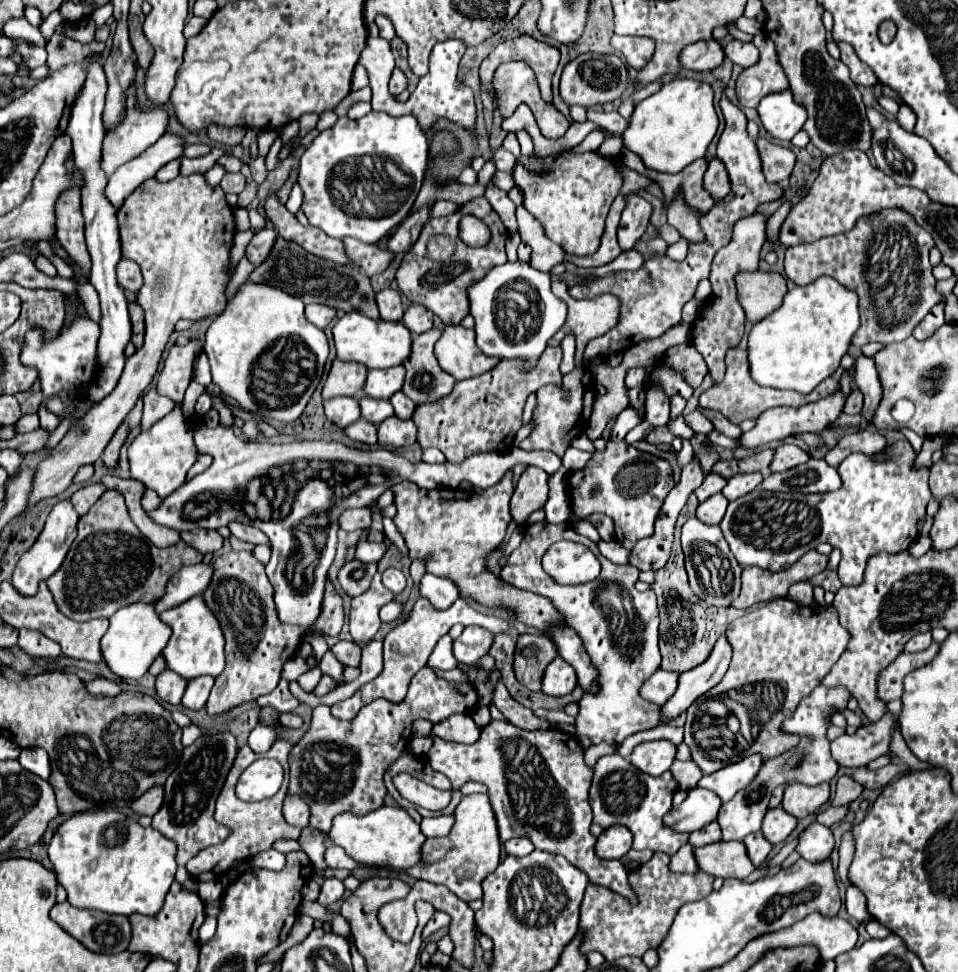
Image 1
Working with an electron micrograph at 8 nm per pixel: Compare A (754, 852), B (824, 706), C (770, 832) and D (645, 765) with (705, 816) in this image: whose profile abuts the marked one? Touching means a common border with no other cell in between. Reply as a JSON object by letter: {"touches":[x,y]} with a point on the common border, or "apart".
{"A":"apart","B":{"touches":[718,812]},"C":"apart","D":"apart"}

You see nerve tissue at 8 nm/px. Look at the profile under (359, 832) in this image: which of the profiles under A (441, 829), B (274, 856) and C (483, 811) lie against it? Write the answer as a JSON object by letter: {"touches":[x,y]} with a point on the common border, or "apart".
{"A":{"touches":[421,831]},"B":"apart","C":{"touches":[410,866]}}

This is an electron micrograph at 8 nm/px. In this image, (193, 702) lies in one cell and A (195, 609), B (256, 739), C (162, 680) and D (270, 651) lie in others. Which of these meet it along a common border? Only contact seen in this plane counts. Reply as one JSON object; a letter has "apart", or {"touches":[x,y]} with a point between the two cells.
{"A":{"touches":[201,675]},"B":"apart","C":{"touches":[184,691]},"D":{"touches":[210,691]}}

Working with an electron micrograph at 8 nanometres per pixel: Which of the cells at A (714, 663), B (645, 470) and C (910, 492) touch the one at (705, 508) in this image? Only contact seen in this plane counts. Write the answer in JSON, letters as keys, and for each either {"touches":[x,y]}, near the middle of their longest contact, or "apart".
{"A":"apart","B":"apart","C":{"touches":[724,514]}}

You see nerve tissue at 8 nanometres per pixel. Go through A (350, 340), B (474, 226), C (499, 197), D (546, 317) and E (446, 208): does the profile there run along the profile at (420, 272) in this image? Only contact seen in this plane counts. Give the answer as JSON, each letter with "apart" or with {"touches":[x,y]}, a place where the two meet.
{"A":"apart","B":{"touches":[481,222]},"C":{"touches":[497,214]},"D":{"touches":[477,282]},"E":{"touches":[448,214]}}

